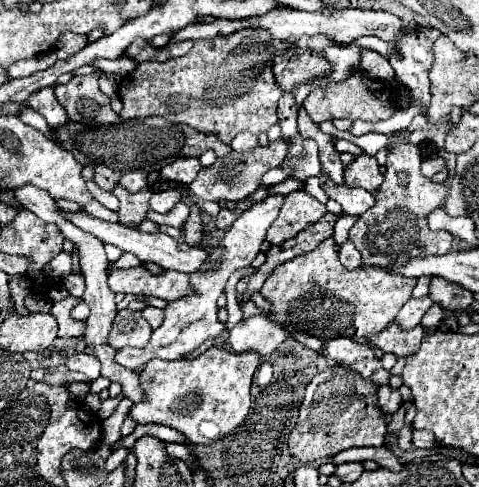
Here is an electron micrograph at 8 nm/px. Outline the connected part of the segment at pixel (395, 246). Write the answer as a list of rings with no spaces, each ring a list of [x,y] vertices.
[[[392,133],[392,141],[386,159],[386,175],[380,191],[376,193],[376,205],[360,215],[358,223],[350,229],[350,241],[362,253],[362,265],[370,267],[402,267],[412,257],[444,255],[452,249],[454,237],[448,231],[430,231],[426,217],[440,207],[448,195],[444,183],[434,183],[420,173],[420,149],[408,143],[408,133]]]

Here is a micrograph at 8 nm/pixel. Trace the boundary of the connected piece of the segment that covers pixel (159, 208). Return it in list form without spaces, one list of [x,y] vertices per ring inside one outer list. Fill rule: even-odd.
[[[166,189],[160,193],[154,193],[150,199],[150,209],[154,209],[156,213],[168,213],[176,203],[182,201],[180,191],[176,189]]]

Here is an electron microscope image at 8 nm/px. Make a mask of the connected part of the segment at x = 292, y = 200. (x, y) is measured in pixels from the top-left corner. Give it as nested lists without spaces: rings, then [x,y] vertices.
[[[294,191],[286,195],[280,215],[270,225],[266,239],[272,245],[282,245],[284,241],[296,237],[300,231],[308,229],[310,225],[318,223],[326,215],[326,205],[314,199],[306,191]]]

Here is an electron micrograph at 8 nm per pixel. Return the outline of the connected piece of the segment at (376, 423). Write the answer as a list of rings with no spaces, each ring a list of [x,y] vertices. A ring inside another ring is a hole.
[[[308,383],[304,391],[304,399],[300,403],[298,421],[294,431],[288,437],[290,455],[296,457],[300,463],[314,463],[318,459],[330,459],[336,453],[350,449],[350,447],[382,447],[384,433],[386,433],[386,419],[378,405],[376,385],[364,383],[364,413],[344,413],[344,407],[350,401],[334,401],[334,391],[330,391],[330,383],[322,383],[312,387]]]

